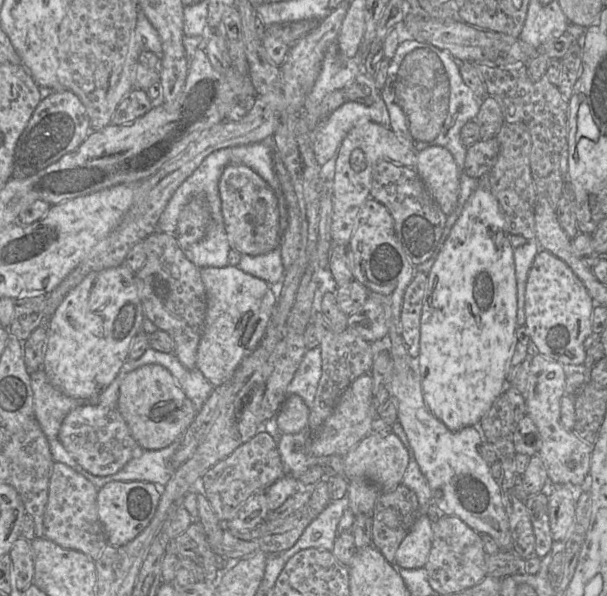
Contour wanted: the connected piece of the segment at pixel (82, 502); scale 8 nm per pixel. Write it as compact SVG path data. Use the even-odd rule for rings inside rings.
M54 461L44 516L44 537L63 548L86 554L96 561L108 544L97 512L98 488L67 464Z

